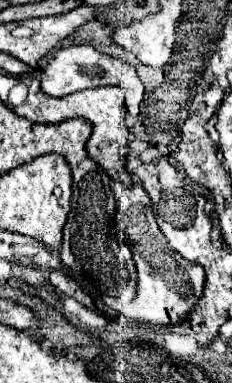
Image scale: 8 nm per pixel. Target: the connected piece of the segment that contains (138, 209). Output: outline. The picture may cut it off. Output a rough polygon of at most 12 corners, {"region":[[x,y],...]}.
{"region":[[114,181],[120,239],[138,269],[120,313],[184,323],[204,267],[172,251],[140,183]]}

